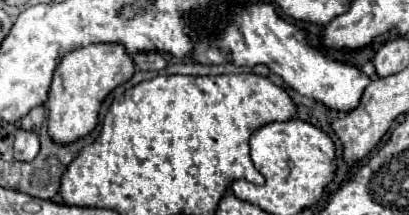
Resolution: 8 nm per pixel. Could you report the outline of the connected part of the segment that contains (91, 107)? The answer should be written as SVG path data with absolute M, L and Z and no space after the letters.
M113 43L87 45L65 55L53 75L53 83L47 99L47 107L49 107L47 131L53 143L69 145L77 139L87 137L99 123L99 109L103 99L117 85L129 81L133 71L135 71L135 65L131 55L125 53L121 45L113 45Z

